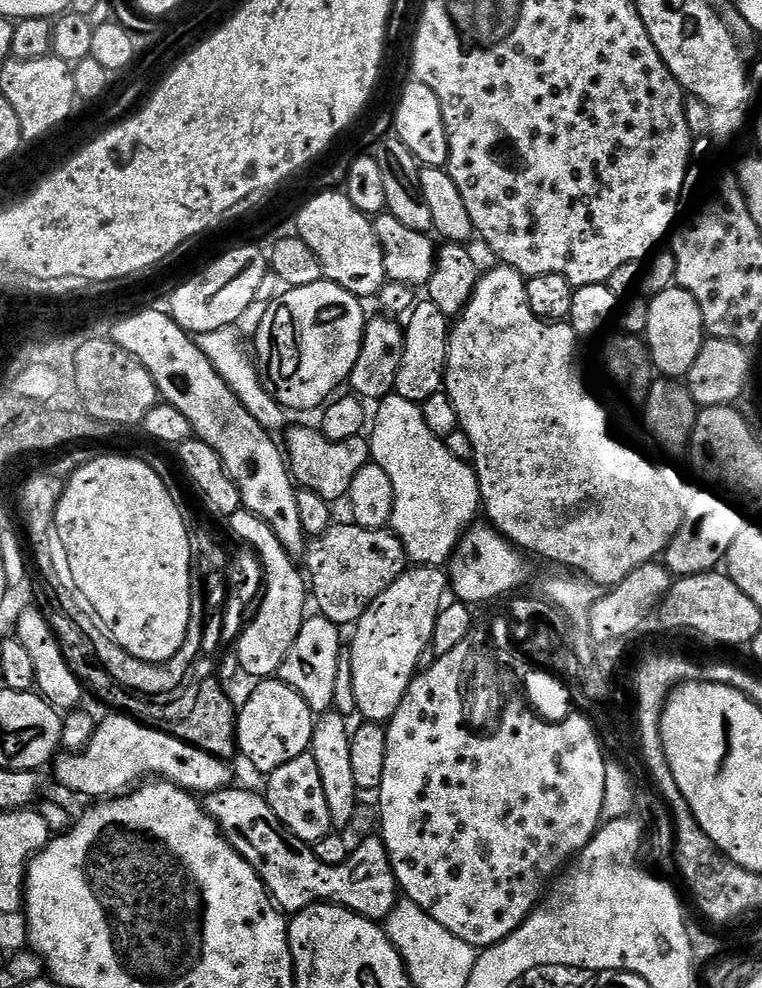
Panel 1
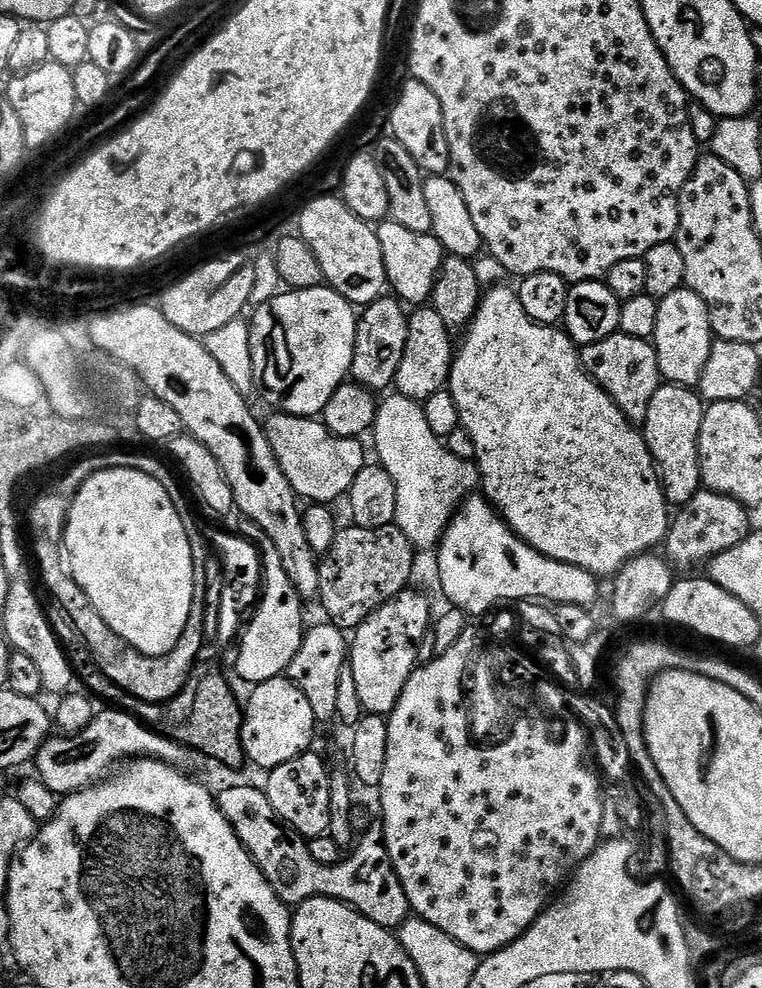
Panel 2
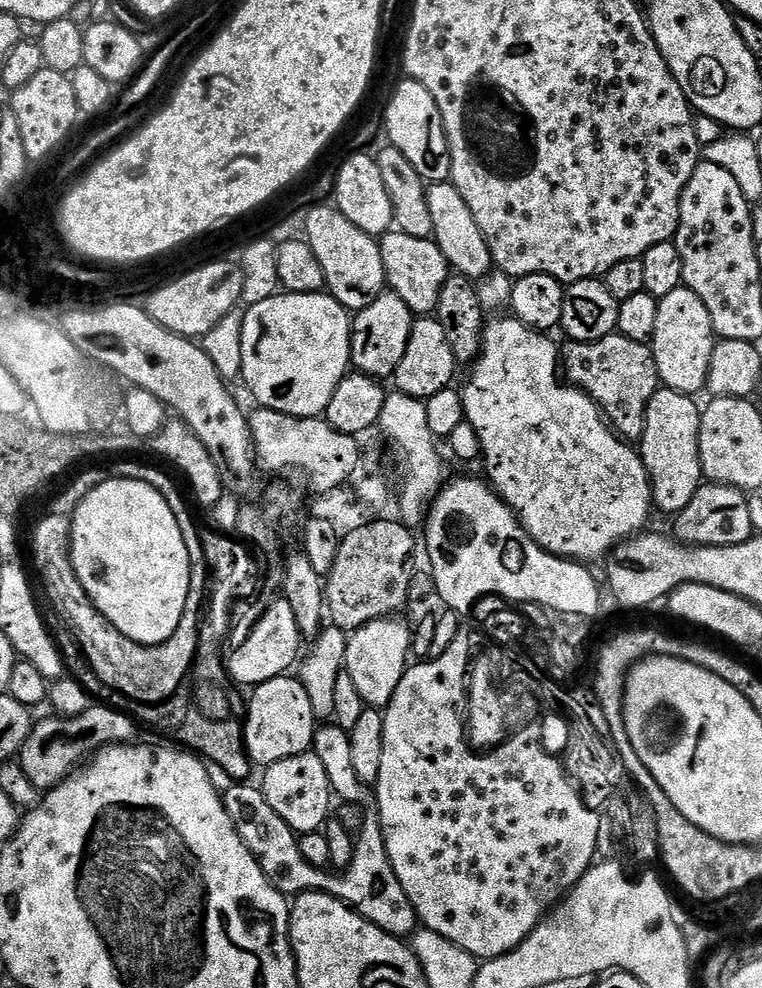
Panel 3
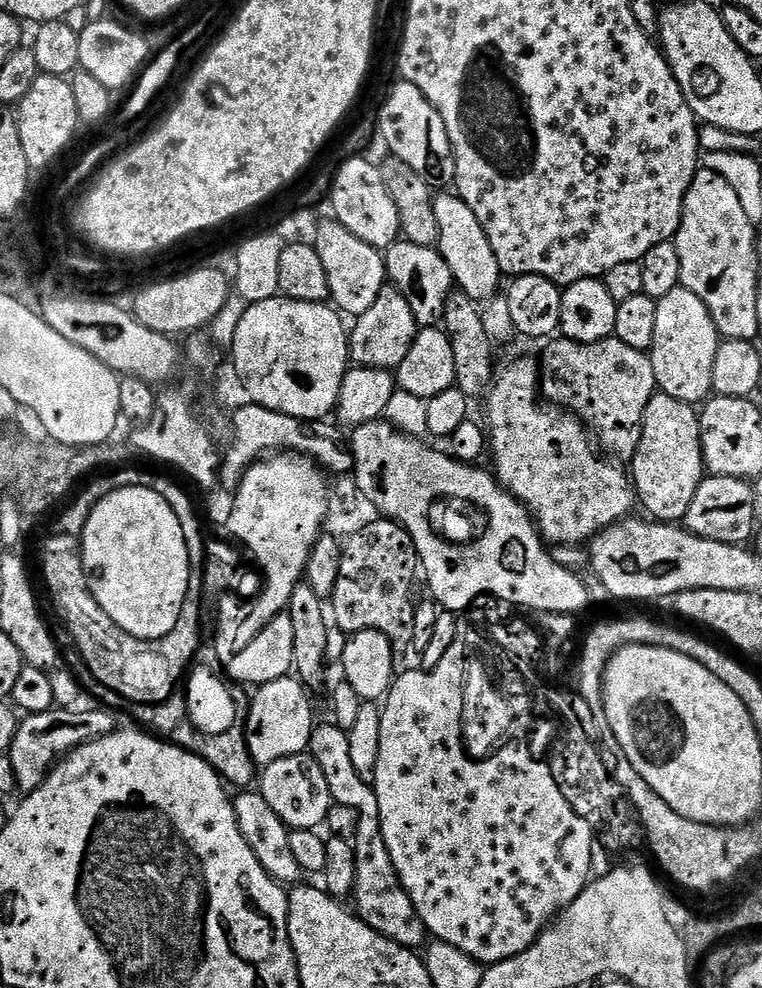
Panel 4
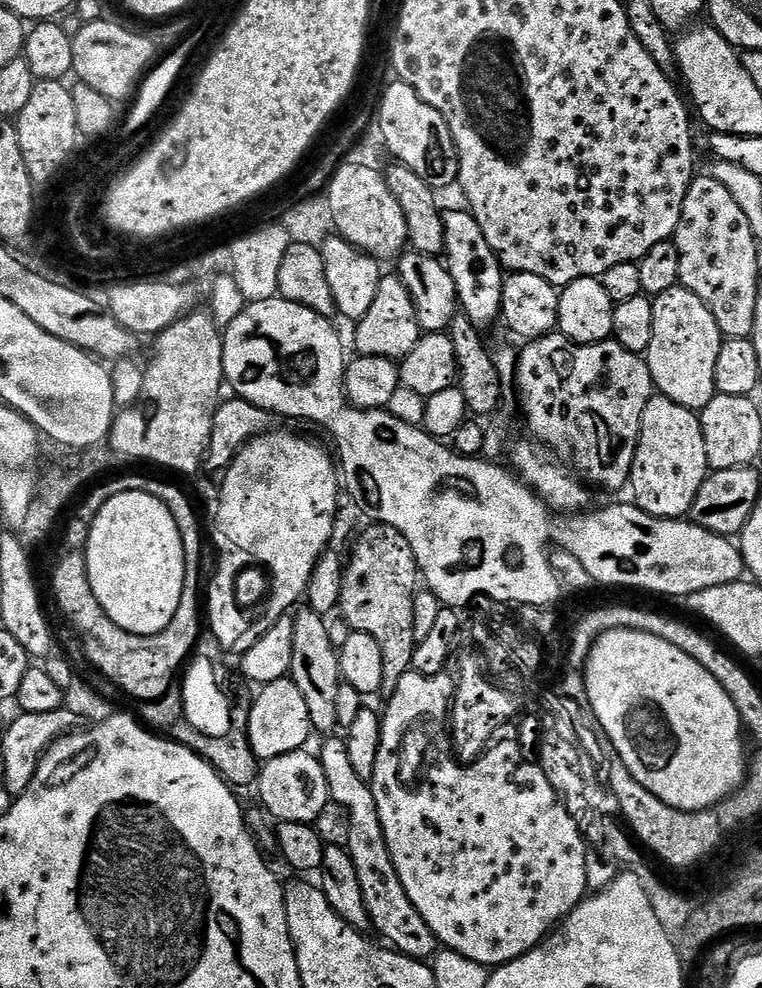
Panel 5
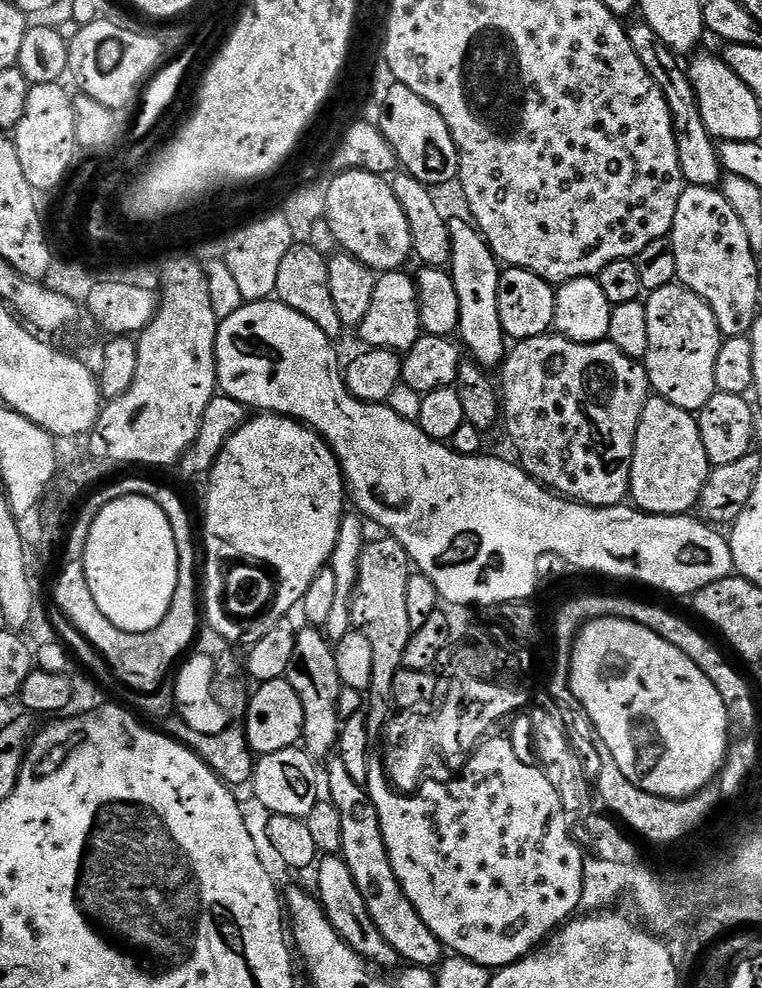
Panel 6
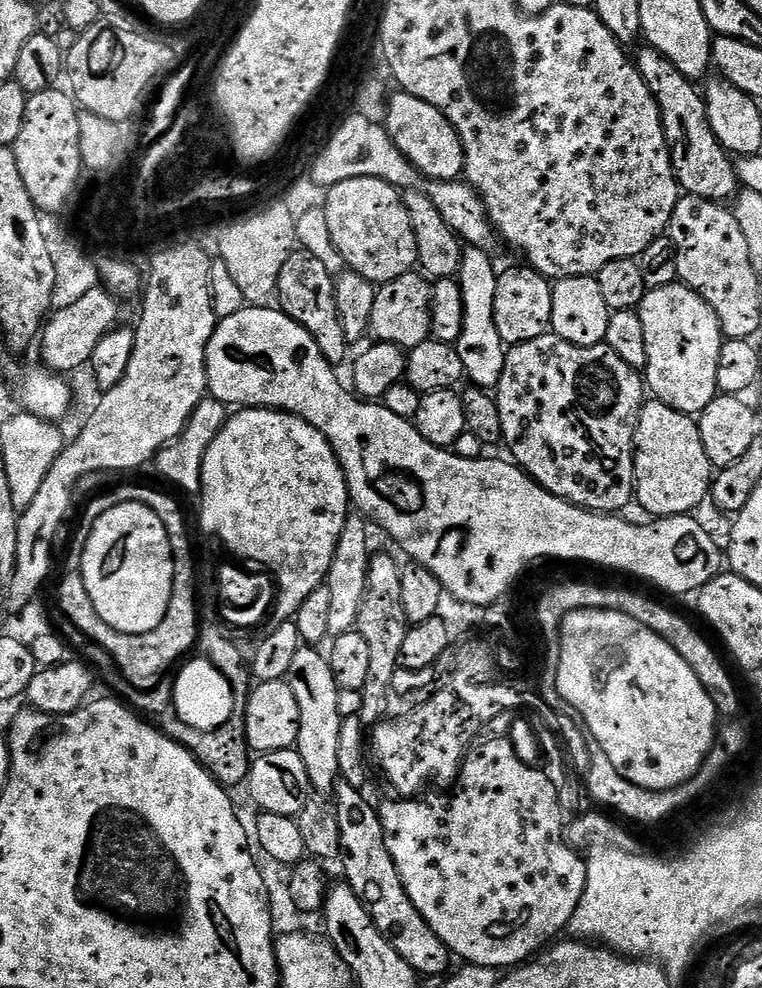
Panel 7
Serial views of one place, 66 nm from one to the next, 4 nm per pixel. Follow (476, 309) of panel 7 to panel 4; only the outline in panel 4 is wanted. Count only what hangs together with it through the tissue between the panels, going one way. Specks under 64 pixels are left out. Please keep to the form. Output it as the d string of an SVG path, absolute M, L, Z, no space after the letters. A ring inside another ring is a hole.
M459 194L451 195L437 195L434 199L434 219L438 221L438 250L442 258L446 258L446 266L450 266L455 287L472 300L481 302L501 291L502 273L498 258L494 258L490 238L486 238L486 230L482 230L474 210L466 206Z

